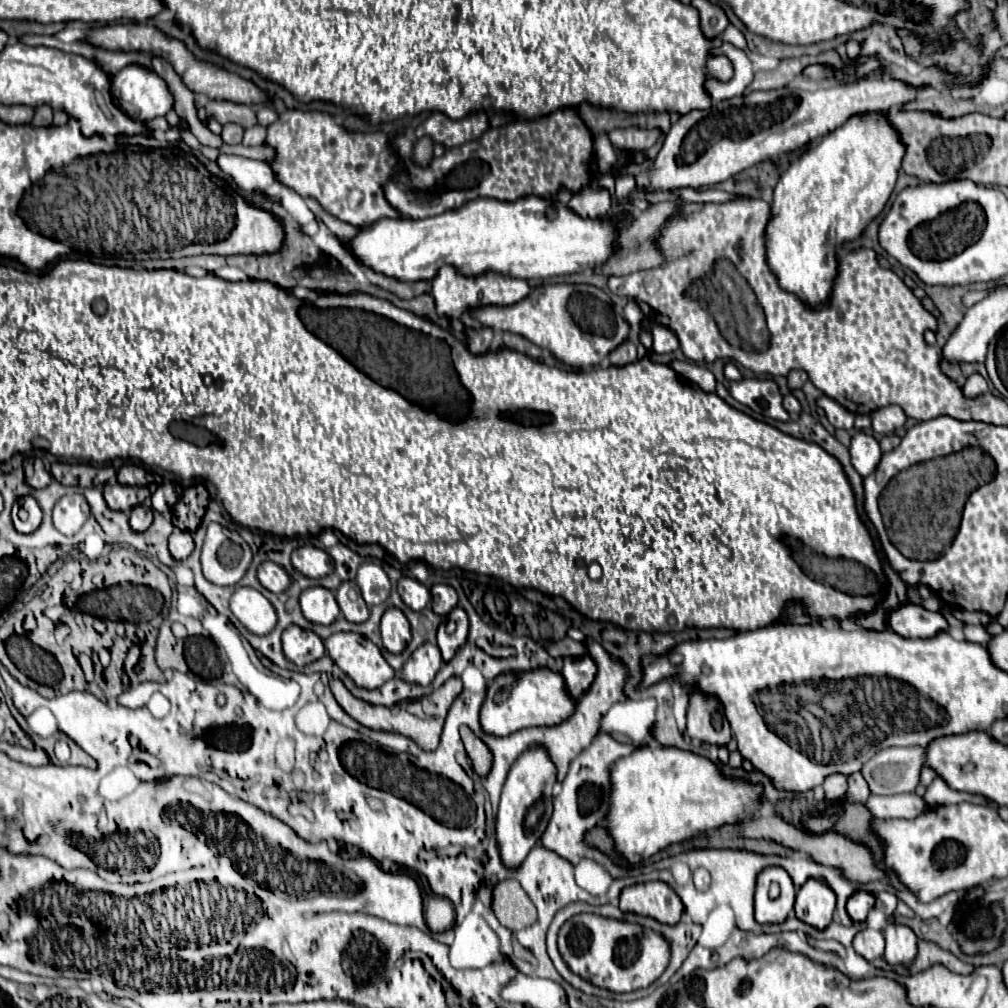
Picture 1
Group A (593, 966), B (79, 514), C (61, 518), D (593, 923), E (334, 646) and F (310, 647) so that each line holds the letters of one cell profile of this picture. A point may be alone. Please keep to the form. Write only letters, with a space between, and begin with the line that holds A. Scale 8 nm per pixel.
A D
B C
E
F

